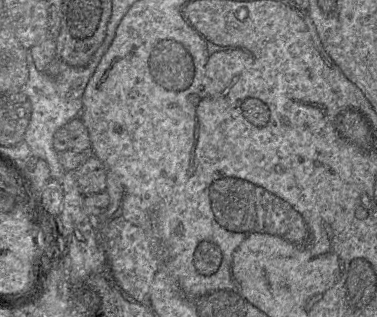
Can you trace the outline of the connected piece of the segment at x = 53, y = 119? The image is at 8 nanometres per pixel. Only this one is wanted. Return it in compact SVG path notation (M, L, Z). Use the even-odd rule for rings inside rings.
M30 51L27 53L28 80L23 87L23 92L31 103L31 116L24 134L24 140L31 150L31 156L44 160L50 170L50 177L61 184L65 170L59 161L59 153L53 147L54 134L63 128L69 121L79 117L83 108L83 94L88 80L78 72L69 70L67 64L62 64L60 73L56 77L50 77L35 67Z

